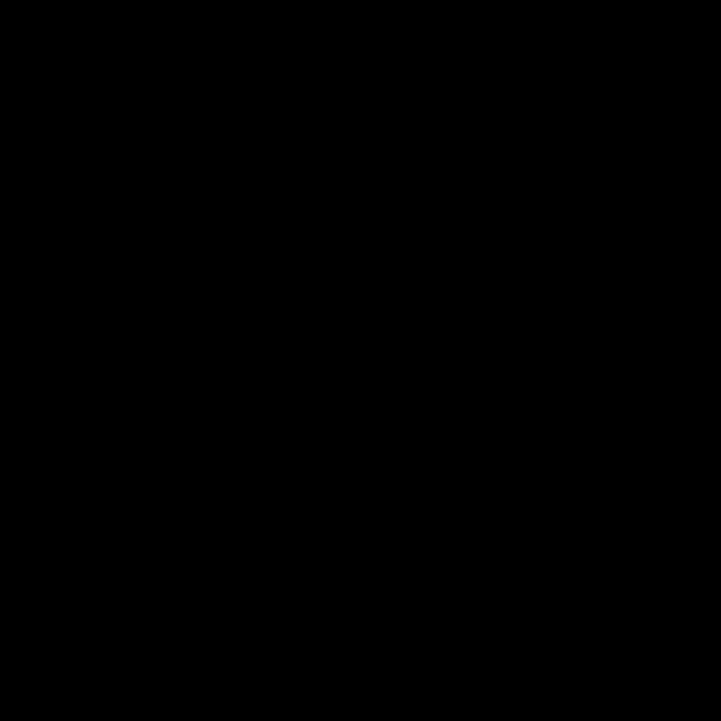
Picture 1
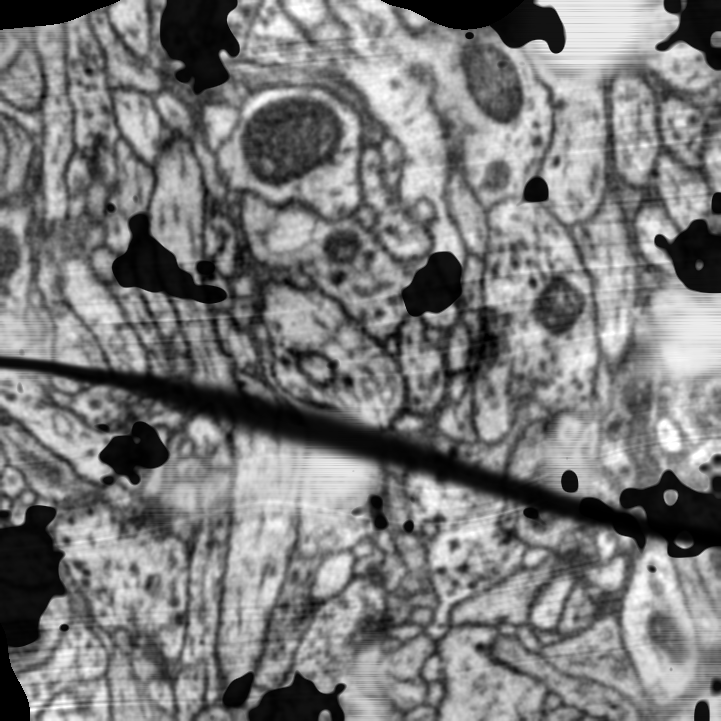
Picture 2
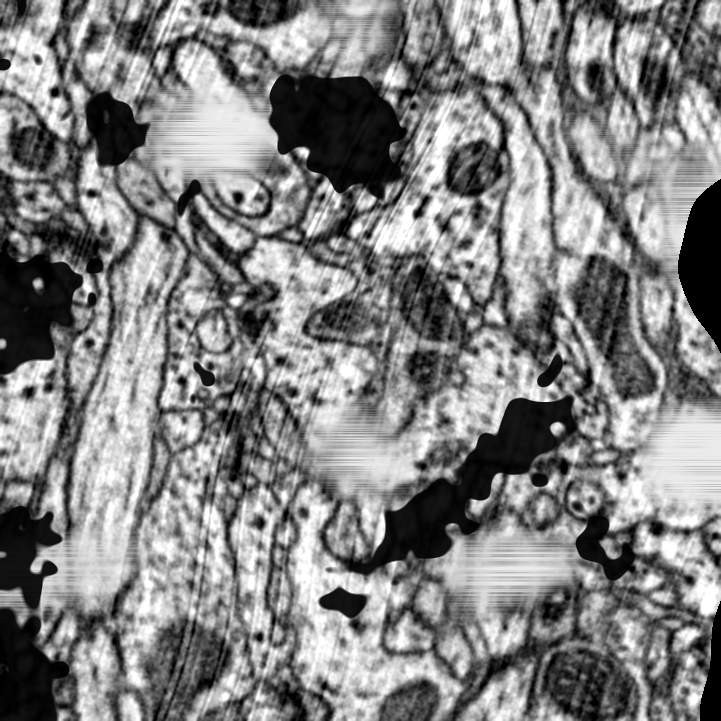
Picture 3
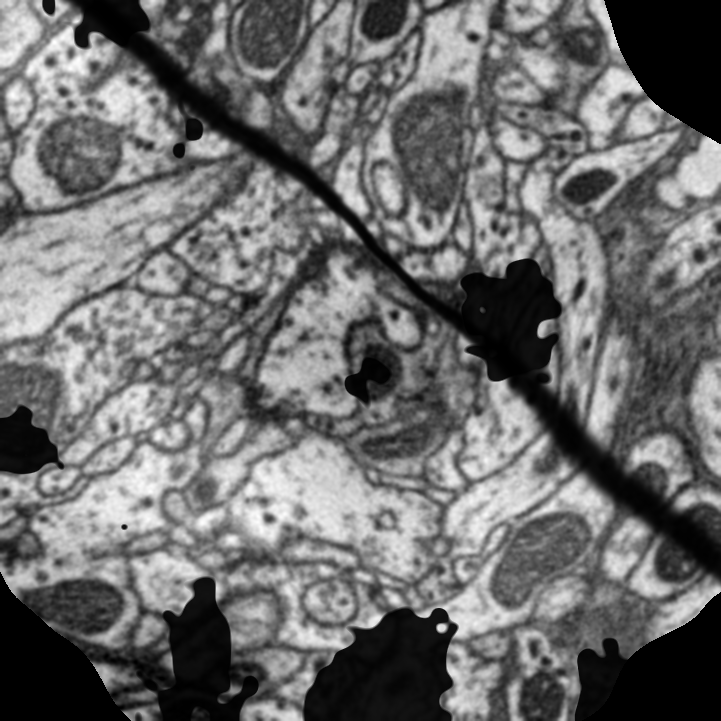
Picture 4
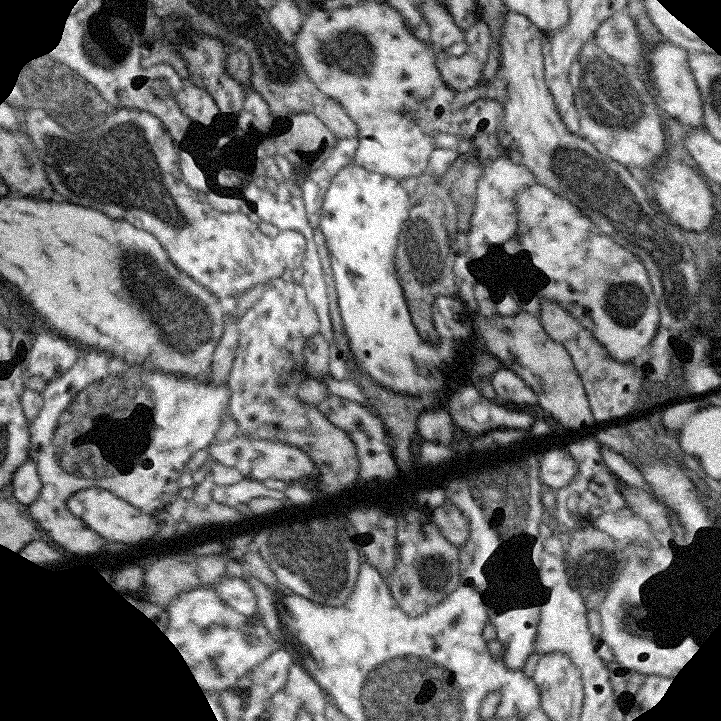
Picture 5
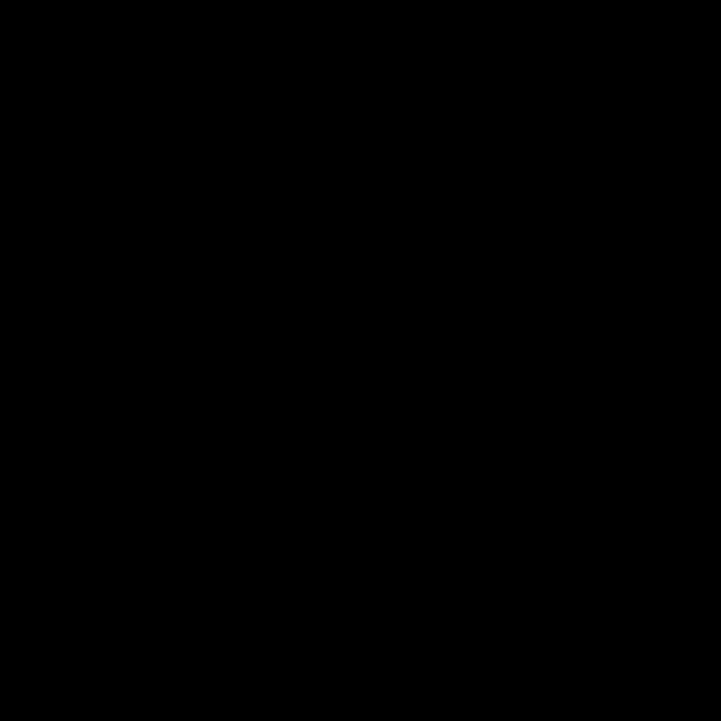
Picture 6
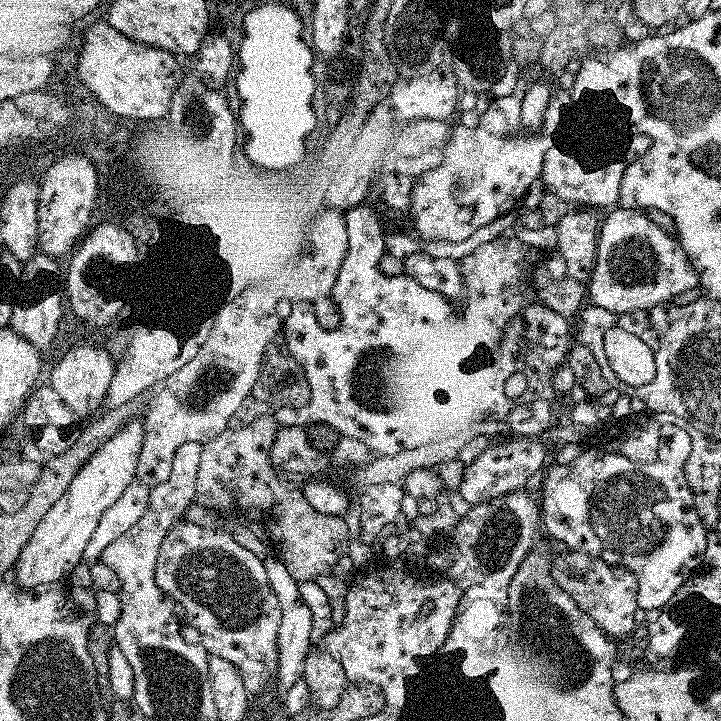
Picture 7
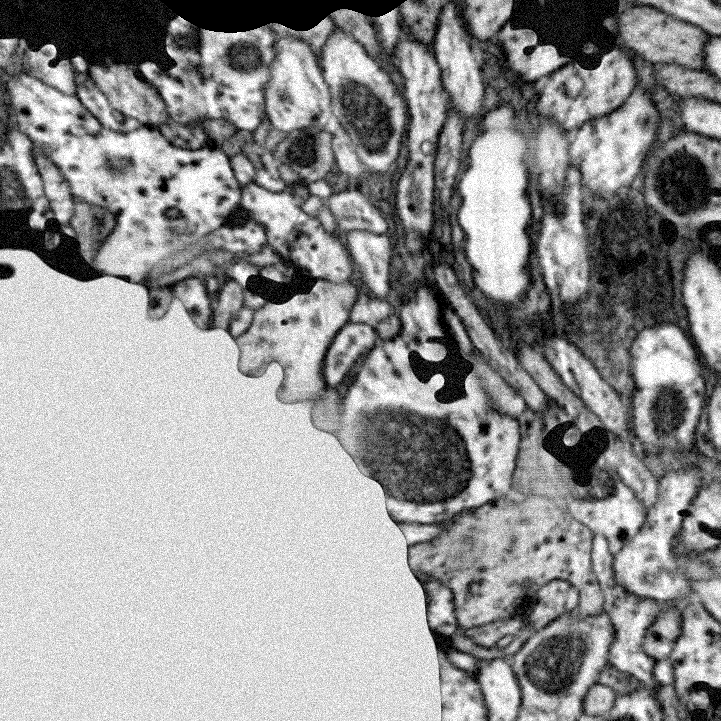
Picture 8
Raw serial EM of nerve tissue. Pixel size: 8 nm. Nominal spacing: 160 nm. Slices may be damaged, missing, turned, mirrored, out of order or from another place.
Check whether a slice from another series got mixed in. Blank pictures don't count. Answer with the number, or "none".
none

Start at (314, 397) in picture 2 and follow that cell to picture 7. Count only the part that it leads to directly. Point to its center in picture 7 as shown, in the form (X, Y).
(485, 172)

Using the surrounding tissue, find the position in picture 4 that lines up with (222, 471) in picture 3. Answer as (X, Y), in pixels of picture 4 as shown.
(166, 347)

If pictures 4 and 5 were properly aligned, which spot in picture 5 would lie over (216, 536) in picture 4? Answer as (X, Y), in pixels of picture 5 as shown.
(300, 27)

